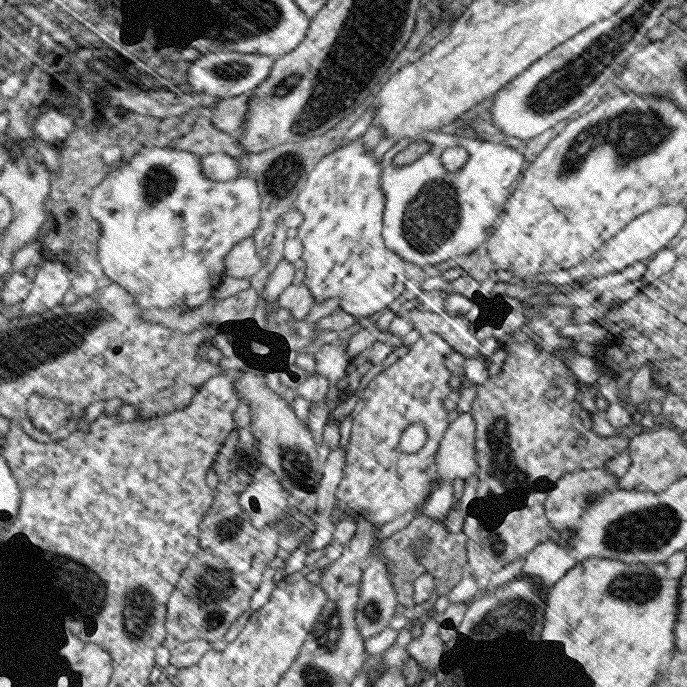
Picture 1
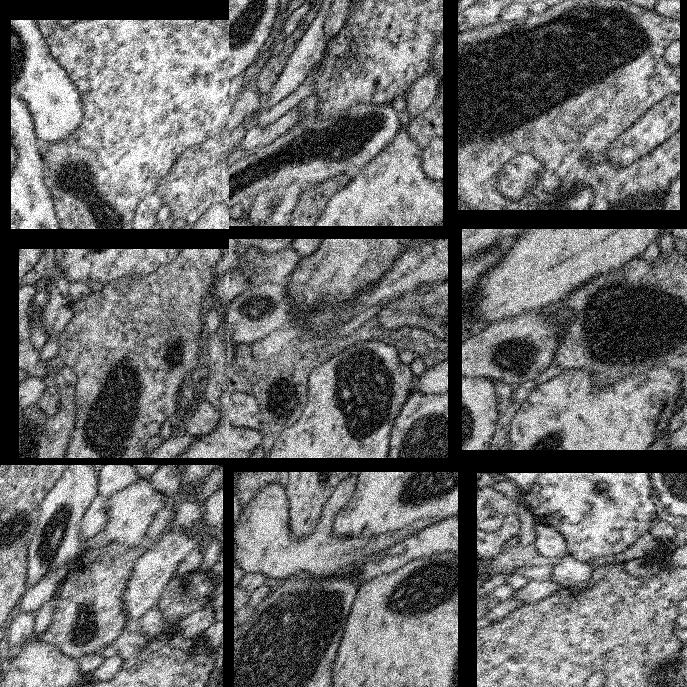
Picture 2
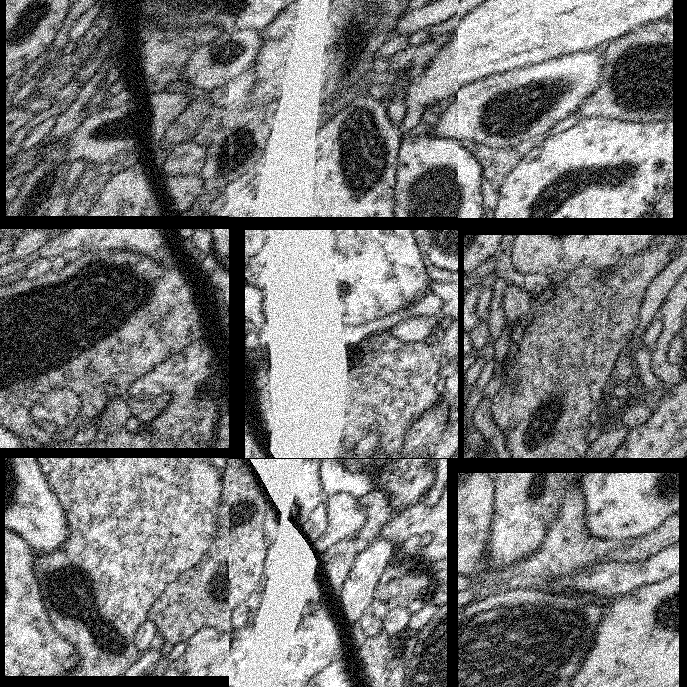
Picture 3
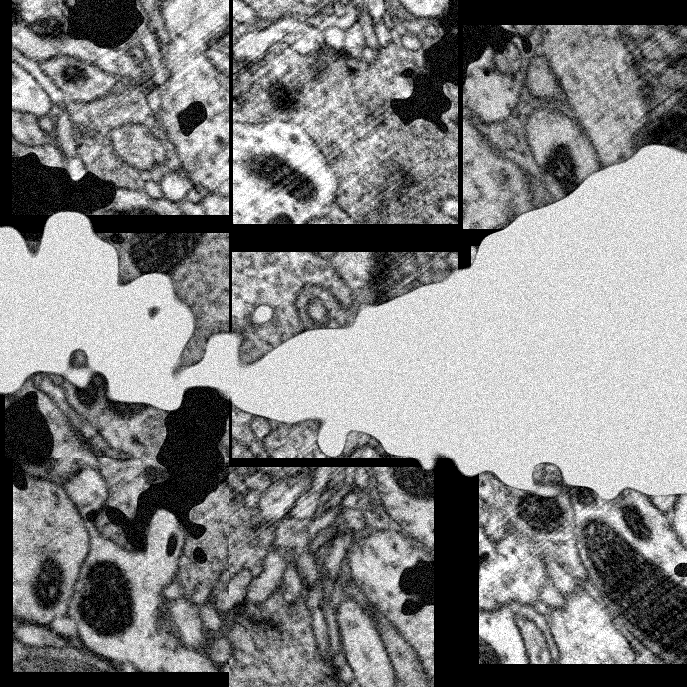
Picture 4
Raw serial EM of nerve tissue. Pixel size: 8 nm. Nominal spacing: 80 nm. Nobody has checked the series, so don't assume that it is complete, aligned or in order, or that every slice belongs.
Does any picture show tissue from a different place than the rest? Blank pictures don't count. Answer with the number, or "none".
none

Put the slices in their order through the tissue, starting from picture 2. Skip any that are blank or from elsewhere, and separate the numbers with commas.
2, 3, 1, 4

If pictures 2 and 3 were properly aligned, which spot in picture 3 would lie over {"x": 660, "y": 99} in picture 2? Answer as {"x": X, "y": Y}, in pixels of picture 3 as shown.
{"x": 191, "y": 341}

